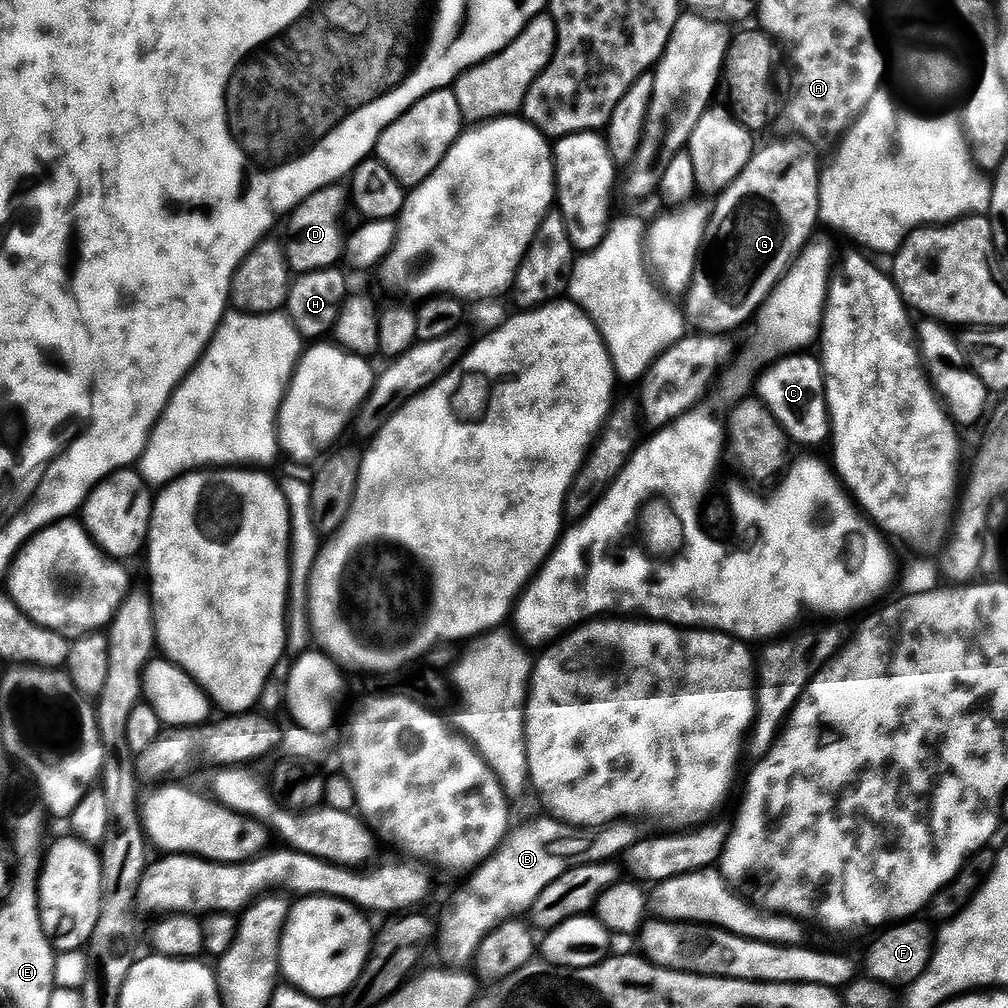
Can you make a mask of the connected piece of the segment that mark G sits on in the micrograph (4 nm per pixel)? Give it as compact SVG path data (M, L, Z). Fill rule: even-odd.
M798 138L791 139L792 140L788 142L768 144L765 148L757 147L752 153L746 170L742 170L742 174L738 174L736 181L734 181L725 192L720 193L718 199L715 201L715 204L717 203L716 209L714 207L711 209L708 217L708 229L704 232L704 244L700 248L700 258L696 261L696 269L692 275L692 285L689 286L686 293L686 299L688 299L686 320L691 327L692 324L696 327L693 329L695 329L697 333L728 334L724 332L732 332L735 328L742 327L744 323L747 325L749 321L755 317L756 313L760 311L760 307L768 301L768 296L778 287L782 277L788 273L789 268L792 267L793 260L804 251L806 245L813 239L812 231L821 223L819 214L821 165L816 165L816 158L812 154L813 149L809 147L807 143L804 143Z

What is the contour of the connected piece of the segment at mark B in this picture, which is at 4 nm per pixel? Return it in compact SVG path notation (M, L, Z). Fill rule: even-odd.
M555 818L548 820L536 820L533 824L524 824L521 828L513 827L504 838L499 851L489 860L484 861L479 868L475 869L467 877L468 880L452 896L452 905L445 910L438 920L438 944L444 951L444 956L448 960L468 960L471 961L480 948L482 941L492 933L500 924L507 924L531 909L532 904L562 874L566 874L570 867L570 862L576 864L603 864L621 857L630 846L638 839L638 832L635 832L633 825L628 822L617 822L609 824L606 828L597 828L591 834L578 834L577 829L571 824L565 824Z

